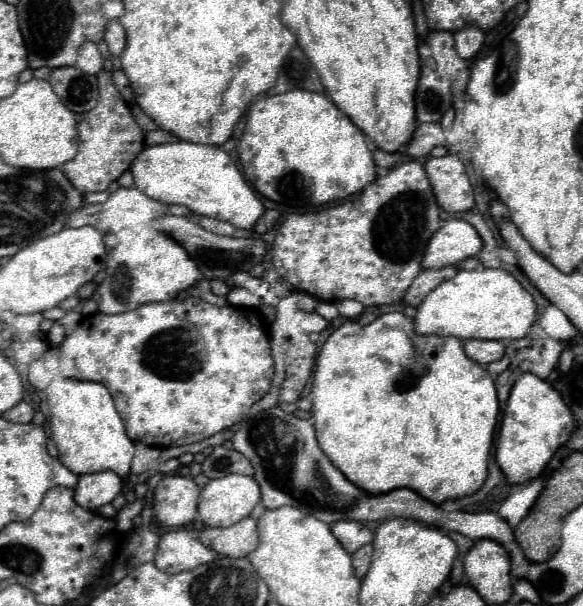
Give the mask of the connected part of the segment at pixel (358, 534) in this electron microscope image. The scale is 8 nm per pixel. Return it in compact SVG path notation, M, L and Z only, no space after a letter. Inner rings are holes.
M339 520L331 526L331 530L349 554L353 554L361 546L373 542L373 532L367 526L363 526L361 522L355 522L355 520Z

